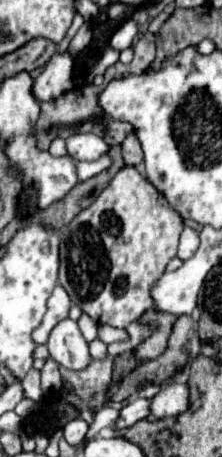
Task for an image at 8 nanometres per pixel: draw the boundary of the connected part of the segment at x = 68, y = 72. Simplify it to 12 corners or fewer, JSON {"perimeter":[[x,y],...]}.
{"perimeter":[[56,53],[36,77],[38,101],[54,101],[74,87],[74,63]]}

